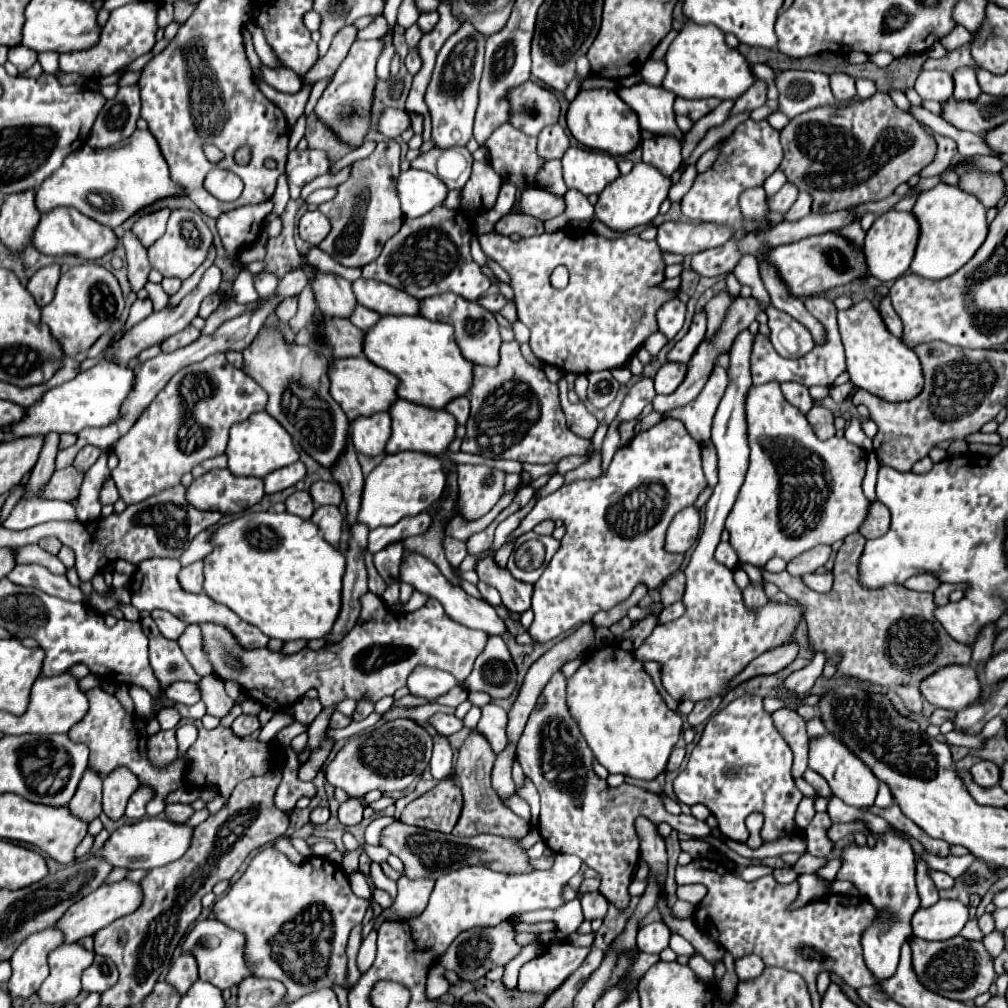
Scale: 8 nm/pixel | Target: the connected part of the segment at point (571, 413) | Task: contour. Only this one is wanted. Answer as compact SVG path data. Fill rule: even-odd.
M564 373L557 385L561 408L563 408L565 418L567 418L567 428L571 428L575 434L579 434L582 438L591 439L599 423L593 414L587 412L587 408L583 404L569 404L569 400L567 400L569 389L566 382Z

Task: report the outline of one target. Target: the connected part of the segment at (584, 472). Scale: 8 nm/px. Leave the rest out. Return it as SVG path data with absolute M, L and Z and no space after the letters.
M595 452L587 462L583 462L581 466L577 466L575 470L567 472L565 474L565 482L571 482L571 480L581 480L581 478L597 478L601 476L603 468L601 468L601 452Z

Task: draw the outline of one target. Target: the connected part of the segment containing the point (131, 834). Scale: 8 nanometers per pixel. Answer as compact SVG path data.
M143 818L137 824L127 824L115 830L111 838L105 842L101 856L107 858L107 862L111 862L113 866L127 866L131 870L135 868L151 870L151 868L165 866L179 860L189 850L191 838L193 838L191 826L173 824L163 818Z

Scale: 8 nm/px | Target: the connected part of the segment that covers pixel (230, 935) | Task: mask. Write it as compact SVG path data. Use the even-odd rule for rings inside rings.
M201 920L193 926L193 930L187 934L183 948L189 950L199 964L199 978L205 982L211 982L219 990L227 990L233 986L239 986L245 976L253 976L247 960L245 960L245 934L217 922L217 920Z

